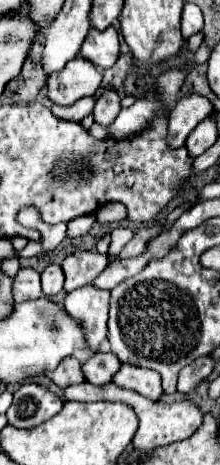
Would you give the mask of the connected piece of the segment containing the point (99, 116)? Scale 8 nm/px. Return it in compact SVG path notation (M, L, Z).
M108 90L104 96L98 98L98 104L94 106L94 122L98 122L100 126L108 128L114 118L120 112L120 96L114 90Z

